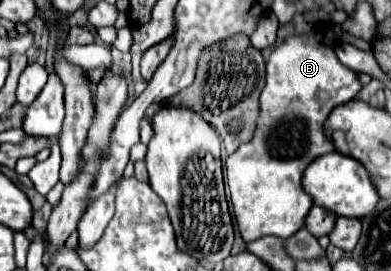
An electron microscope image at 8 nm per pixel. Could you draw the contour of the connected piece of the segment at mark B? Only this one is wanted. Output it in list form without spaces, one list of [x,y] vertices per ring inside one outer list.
[[[311,33],[291,35],[271,51],[269,61],[267,61],[267,85],[261,93],[261,107],[259,107],[255,135],[249,143],[241,145],[225,161],[231,203],[235,209],[239,233],[245,243],[255,241],[265,235],[275,235],[275,237],[287,239],[303,227],[305,215],[309,213],[309,209],[313,205],[311,195],[305,193],[305,189],[301,185],[303,171],[317,157],[335,151],[333,143],[323,133],[323,123],[337,105],[355,99],[359,91],[361,91],[361,81],[359,81],[357,73],[351,71],[349,67],[345,67],[337,59],[333,45],[325,45]]]

